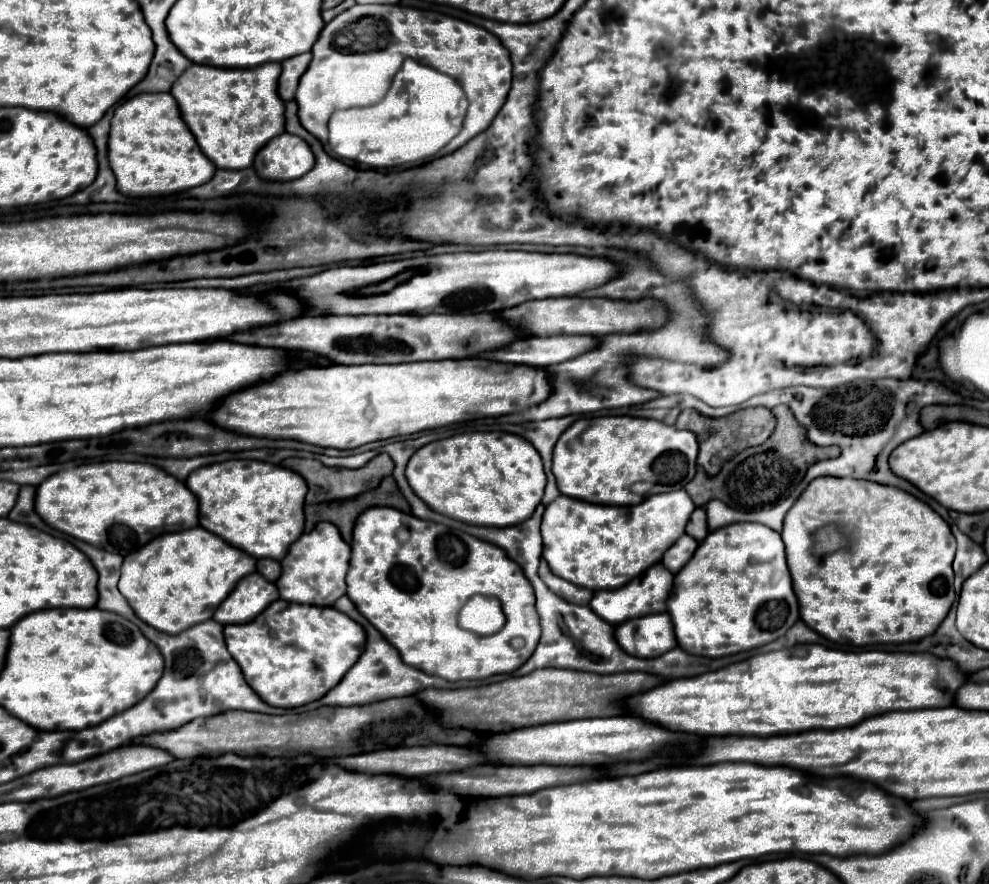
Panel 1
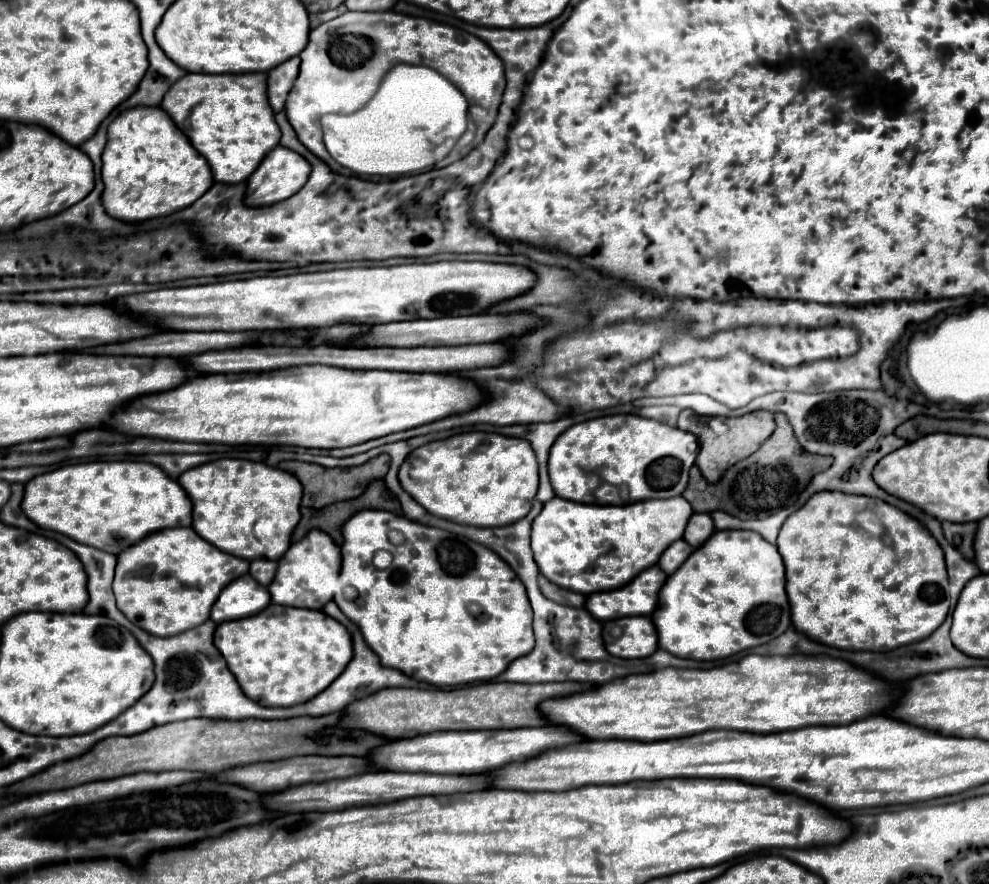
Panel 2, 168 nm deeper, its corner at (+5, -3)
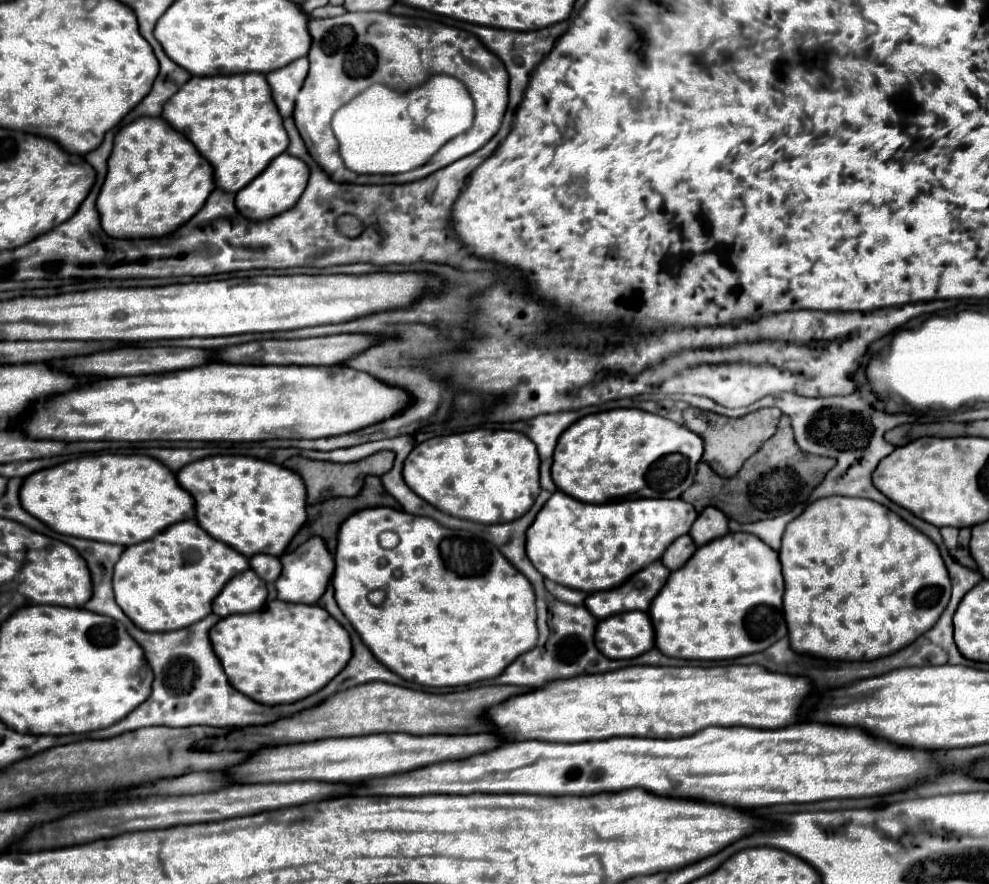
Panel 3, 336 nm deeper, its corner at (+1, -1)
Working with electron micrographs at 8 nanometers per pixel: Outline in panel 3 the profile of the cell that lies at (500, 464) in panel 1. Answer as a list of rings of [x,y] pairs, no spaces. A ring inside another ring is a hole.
[[[469,430],[435,436],[415,446],[405,460],[407,486],[431,506],[455,518],[501,524],[521,518],[539,494],[539,454],[535,444],[515,430]]]

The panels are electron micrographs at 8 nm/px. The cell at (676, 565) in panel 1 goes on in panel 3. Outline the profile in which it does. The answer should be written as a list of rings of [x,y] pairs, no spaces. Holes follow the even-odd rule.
[[[685,534],[685,536],[679,536],[679,538],[665,550],[661,562],[665,562],[665,566],[667,566],[669,570],[679,570],[679,568],[693,556],[695,550],[697,550],[697,546],[695,546],[695,542],[693,542],[687,534]]]

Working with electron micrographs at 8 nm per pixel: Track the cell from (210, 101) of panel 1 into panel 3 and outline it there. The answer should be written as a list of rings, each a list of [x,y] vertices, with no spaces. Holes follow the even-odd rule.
[[[261,74],[191,78],[169,98],[161,118],[195,144],[213,166],[215,188],[223,192],[239,192],[289,146],[283,118],[271,98],[267,78]]]

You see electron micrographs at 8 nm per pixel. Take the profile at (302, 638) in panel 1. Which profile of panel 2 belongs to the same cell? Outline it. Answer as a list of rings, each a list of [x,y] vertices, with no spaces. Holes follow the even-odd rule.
[[[269,604],[263,612],[219,624],[215,630],[215,646],[227,660],[229,670],[237,678],[241,690],[261,706],[295,706],[311,700],[323,692],[339,674],[345,670],[353,656],[353,644],[345,626],[331,616],[325,616],[321,610],[305,608],[281,608]]]

